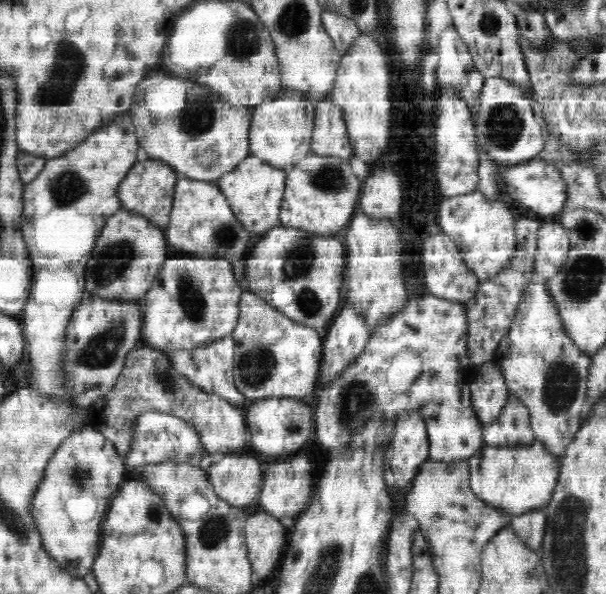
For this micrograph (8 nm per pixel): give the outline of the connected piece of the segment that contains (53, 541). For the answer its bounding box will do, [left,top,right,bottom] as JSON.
[30,424,126,578]

